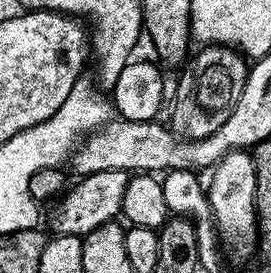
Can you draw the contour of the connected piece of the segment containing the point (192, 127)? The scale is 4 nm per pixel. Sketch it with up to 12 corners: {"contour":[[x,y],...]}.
{"contour":[[208,44],[179,71],[170,129],[202,140],[226,124],[250,69]]}

